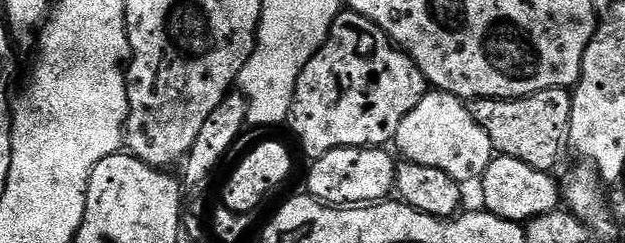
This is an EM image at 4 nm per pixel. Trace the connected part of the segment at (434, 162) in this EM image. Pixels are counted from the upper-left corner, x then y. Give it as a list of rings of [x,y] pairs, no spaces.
[[[434,89],[424,94],[419,104],[403,116],[403,124],[399,124],[395,139],[396,146],[396,153],[401,153],[404,161],[439,168],[439,172],[447,172],[447,176],[462,184],[476,183],[495,157],[491,136],[475,124],[475,116],[471,116],[468,105],[454,94]]]

